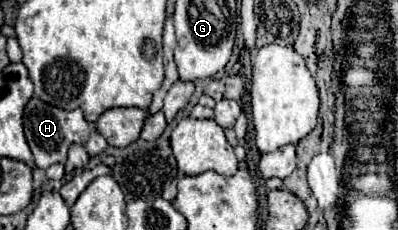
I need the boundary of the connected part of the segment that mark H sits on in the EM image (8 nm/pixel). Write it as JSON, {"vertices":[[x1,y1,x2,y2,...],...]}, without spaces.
{"vertices":[[33,96,27,102,27,108,25,108,25,136,27,136,27,142,29,142,29,148,33,152,37,168,45,170,51,164,65,164,69,146,71,144,85,144,89,140,91,132,93,132,93,128,83,118,81,108,67,112,67,110,57,108,57,106,41,102,37,96]]}

